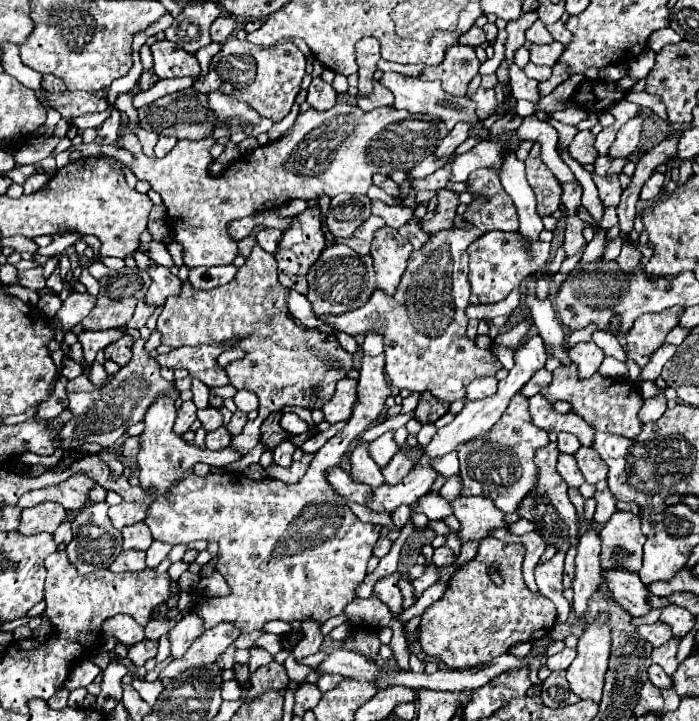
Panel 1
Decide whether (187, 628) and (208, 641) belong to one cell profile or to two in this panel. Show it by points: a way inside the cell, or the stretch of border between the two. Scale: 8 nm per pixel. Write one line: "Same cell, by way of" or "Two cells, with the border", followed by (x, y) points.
Two cells, with the border (173, 658), (182, 658), (184, 653), (190, 648), (190, 645), (195, 641), (195, 638), (200, 637), (205, 630)

